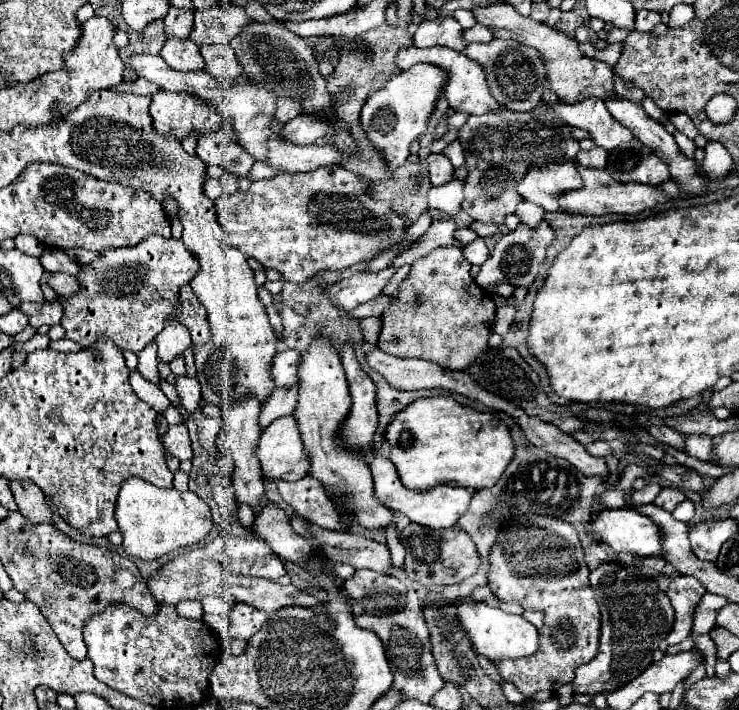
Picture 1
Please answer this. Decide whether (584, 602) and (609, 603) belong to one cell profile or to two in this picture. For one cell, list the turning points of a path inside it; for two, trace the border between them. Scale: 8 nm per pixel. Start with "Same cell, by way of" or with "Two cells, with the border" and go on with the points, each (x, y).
Two cells, with the border (572, 681), (574, 680), (576, 670), (581, 665), (591, 662), (599, 650), (601, 612), (594, 589), (590, 584), (589, 575), (591, 572)

